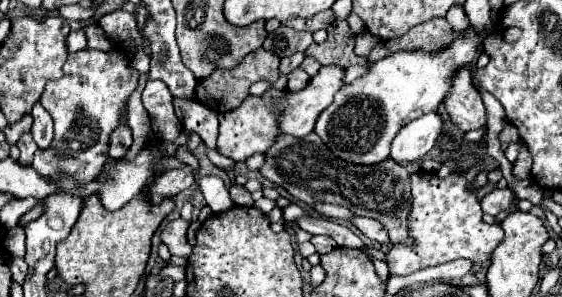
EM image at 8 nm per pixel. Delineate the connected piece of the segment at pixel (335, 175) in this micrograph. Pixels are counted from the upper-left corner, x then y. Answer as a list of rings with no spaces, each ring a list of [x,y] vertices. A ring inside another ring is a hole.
[[[315,133],[301,139],[281,135],[275,139],[275,145],[265,151],[265,163],[259,167],[259,173],[307,205],[333,203],[347,207],[355,215],[377,219],[387,229],[391,245],[411,245],[407,227],[407,217],[411,211],[409,173],[403,165],[391,159],[369,167],[351,165],[335,157]]]

